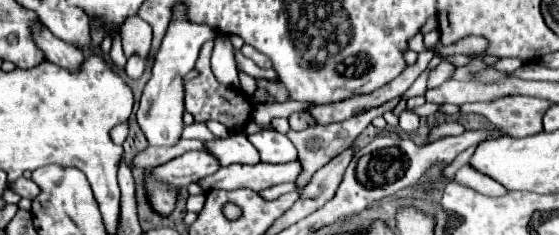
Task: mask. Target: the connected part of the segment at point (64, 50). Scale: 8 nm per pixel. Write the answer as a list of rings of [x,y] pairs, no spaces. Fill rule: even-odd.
[[[38,22],[32,24],[32,40],[44,52],[44,56],[48,60],[52,60],[54,64],[66,66],[70,70],[76,68],[78,64],[82,64],[82,54],[72,44],[62,42],[46,26],[42,26]]]

